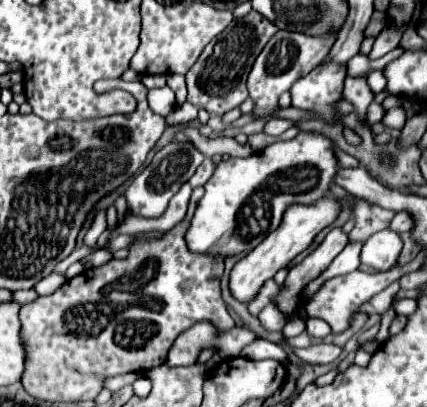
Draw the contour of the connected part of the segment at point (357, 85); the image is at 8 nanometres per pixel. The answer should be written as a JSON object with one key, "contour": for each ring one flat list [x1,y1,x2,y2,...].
{"contour":[[367,74,358,77,346,77,344,82,344,99,351,102,358,112,358,119,368,125,366,116,367,108,374,99,374,94,370,90,366,80]]}

